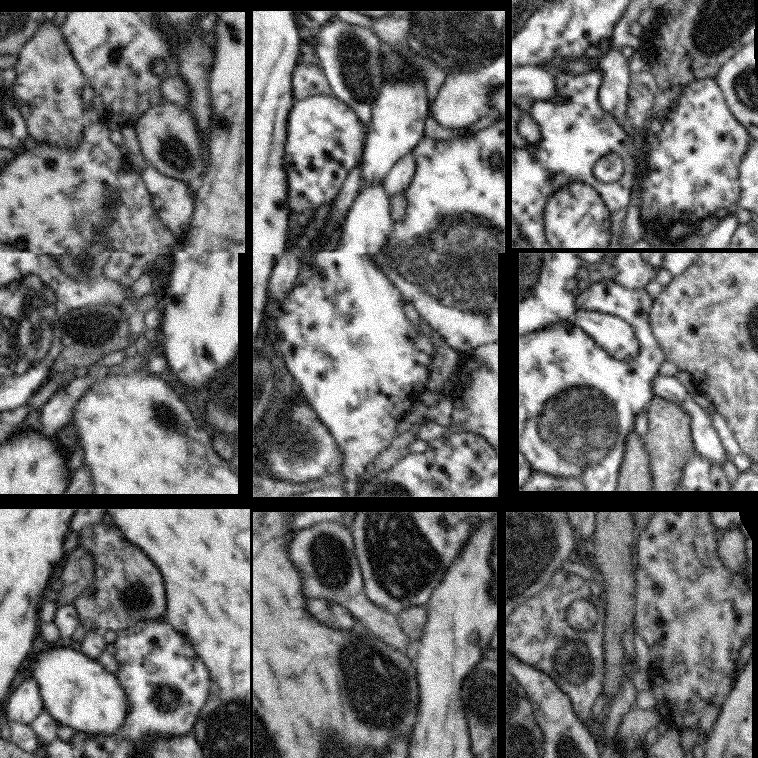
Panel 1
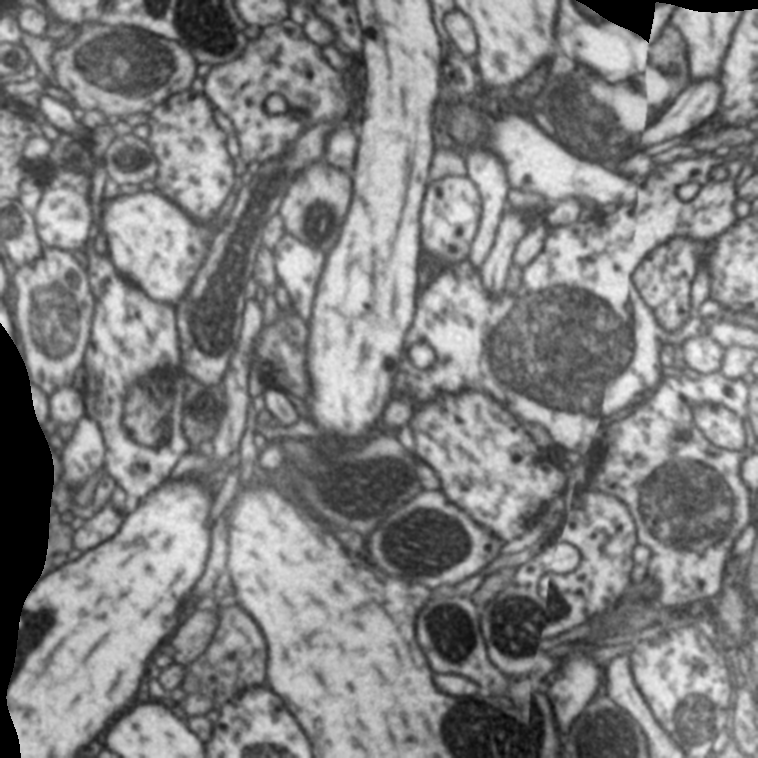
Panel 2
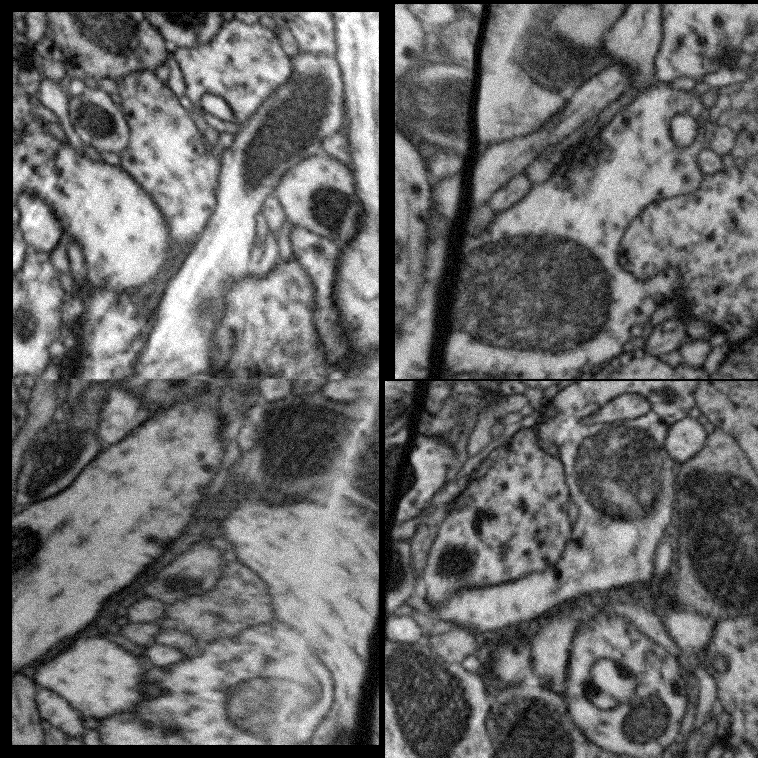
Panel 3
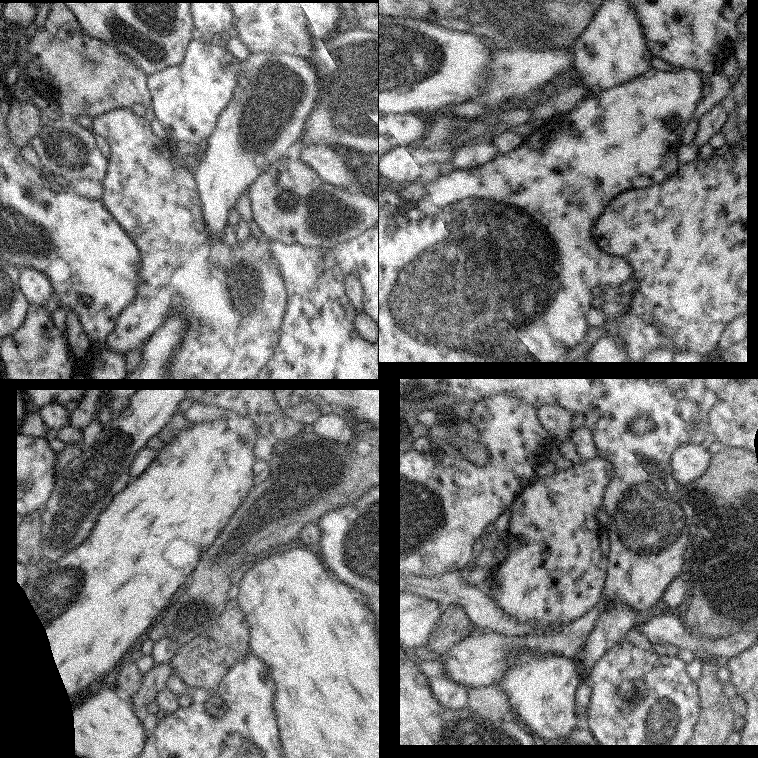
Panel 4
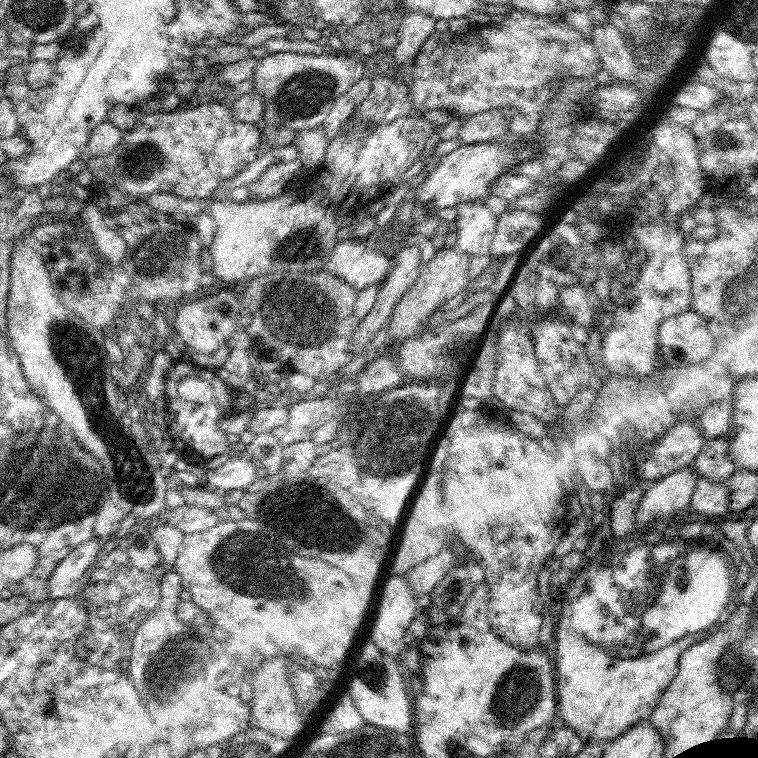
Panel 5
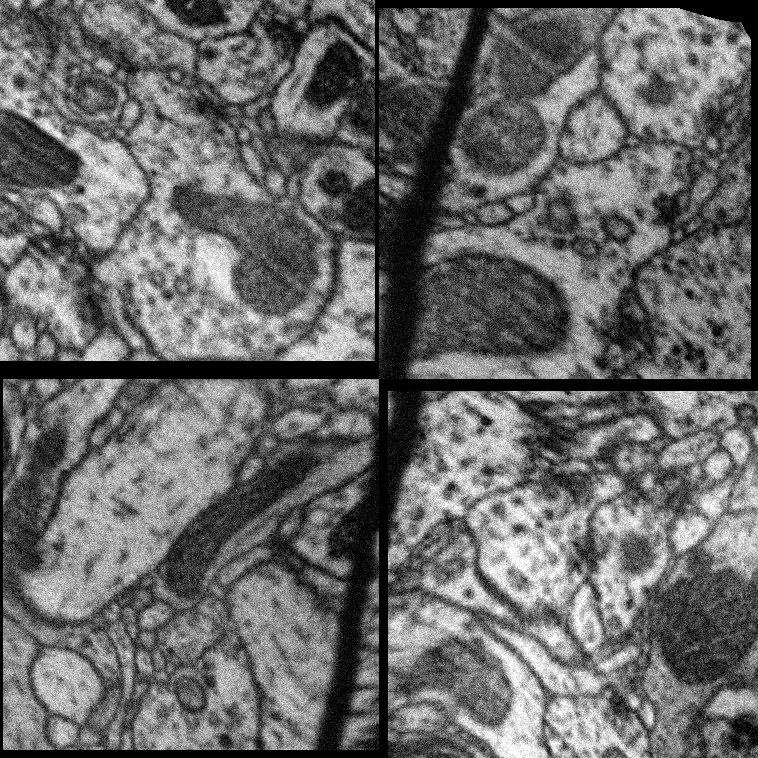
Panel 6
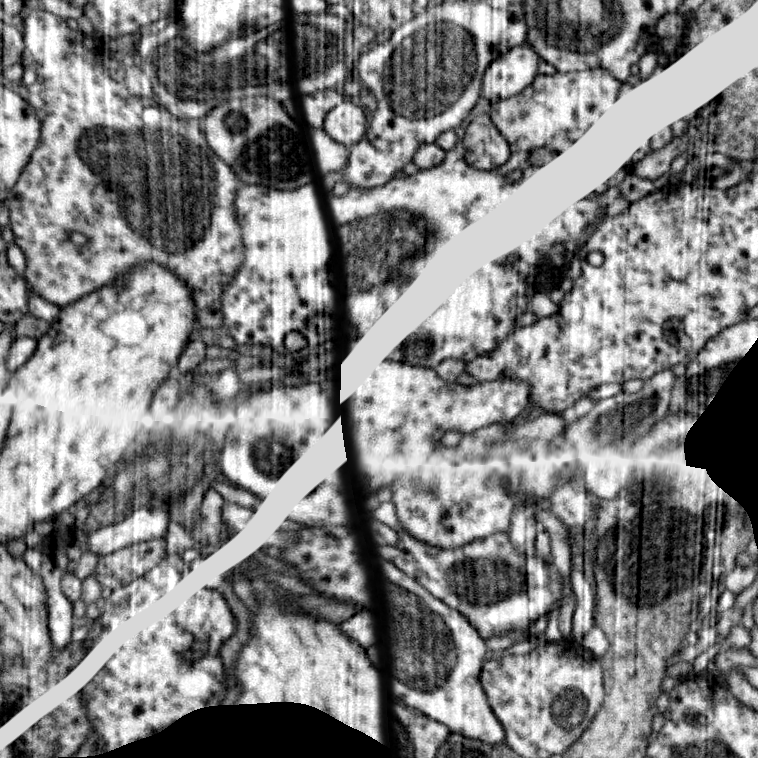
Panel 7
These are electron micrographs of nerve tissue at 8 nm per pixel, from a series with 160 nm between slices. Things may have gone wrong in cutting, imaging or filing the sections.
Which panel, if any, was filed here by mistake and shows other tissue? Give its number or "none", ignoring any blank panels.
5

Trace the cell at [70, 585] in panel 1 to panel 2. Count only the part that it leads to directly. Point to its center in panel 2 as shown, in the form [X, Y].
[192, 639]

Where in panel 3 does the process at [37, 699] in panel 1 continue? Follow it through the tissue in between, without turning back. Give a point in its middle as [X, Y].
[62, 715]

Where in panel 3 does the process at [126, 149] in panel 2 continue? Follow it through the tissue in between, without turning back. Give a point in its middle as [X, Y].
[100, 123]

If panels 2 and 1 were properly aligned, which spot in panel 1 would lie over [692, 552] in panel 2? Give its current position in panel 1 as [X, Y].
[591, 479]

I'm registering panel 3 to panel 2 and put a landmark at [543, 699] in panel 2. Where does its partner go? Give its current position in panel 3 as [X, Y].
[459, 677]

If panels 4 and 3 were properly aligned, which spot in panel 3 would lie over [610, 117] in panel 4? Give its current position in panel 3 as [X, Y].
[633, 135]

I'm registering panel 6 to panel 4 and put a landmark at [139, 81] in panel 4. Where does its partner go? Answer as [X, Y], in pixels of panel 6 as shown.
[183, 43]

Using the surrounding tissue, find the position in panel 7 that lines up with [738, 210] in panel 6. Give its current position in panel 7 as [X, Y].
[685, 163]

